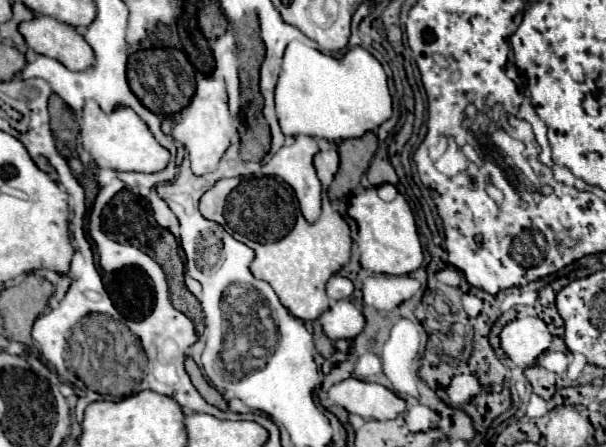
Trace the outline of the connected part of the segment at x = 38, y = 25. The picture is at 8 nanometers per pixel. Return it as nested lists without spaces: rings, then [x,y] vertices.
[[[35,16],[29,22],[21,22],[19,32],[31,50],[59,60],[69,70],[85,70],[93,64],[91,46],[69,24],[61,24],[49,16]]]

